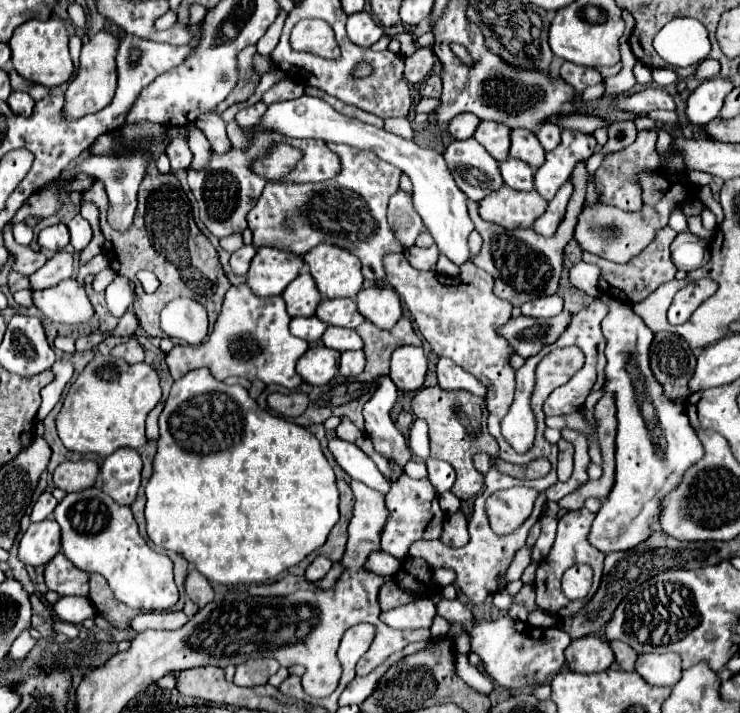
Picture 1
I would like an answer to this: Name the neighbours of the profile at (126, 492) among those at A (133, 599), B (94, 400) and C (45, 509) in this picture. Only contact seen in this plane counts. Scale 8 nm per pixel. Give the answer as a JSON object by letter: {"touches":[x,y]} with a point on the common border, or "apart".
{"A":{"touches":[111,498]},"B":{"touches":[120,448]},"C":"apart"}

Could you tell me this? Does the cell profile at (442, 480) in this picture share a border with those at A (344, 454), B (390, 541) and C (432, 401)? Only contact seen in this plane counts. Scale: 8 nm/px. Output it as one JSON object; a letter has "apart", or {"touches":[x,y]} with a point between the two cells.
{"A":"apart","B":{"touches":[432,486]},"C":{"touches":[451,467]}}

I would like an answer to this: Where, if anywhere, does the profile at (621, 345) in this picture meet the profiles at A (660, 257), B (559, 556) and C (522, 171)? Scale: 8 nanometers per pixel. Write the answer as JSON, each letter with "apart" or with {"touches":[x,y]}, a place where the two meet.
{"A":{"touches":[616,299]},"B":{"touches":[589,540]},"C":"apart"}

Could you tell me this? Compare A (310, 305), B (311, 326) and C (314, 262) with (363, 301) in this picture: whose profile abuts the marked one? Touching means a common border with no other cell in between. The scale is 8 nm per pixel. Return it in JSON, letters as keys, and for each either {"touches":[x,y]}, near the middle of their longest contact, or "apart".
{"A":"apart","B":"apart","C":{"touches":[359,292]}}

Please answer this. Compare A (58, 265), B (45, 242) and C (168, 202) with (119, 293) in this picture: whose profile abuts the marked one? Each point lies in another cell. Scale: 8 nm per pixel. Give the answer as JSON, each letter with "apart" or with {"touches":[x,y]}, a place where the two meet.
{"A":"apart","B":"apart","C":{"touches":[133,285]}}

